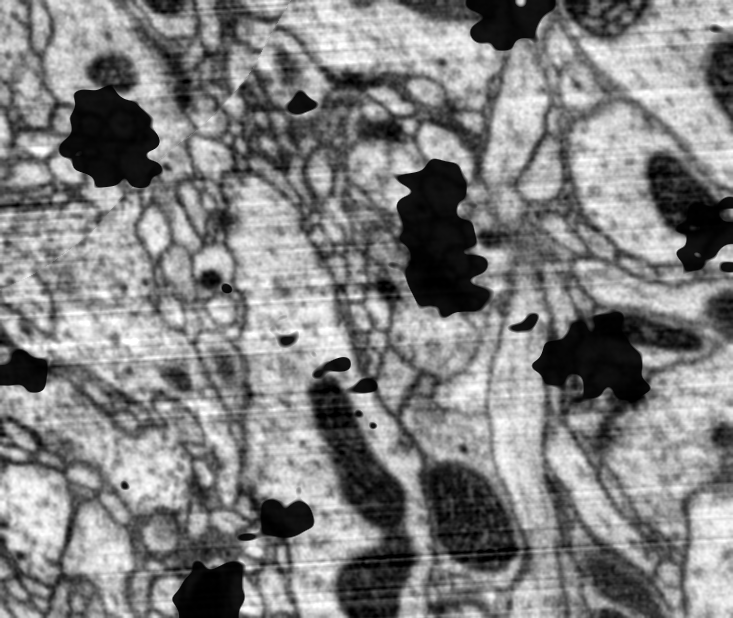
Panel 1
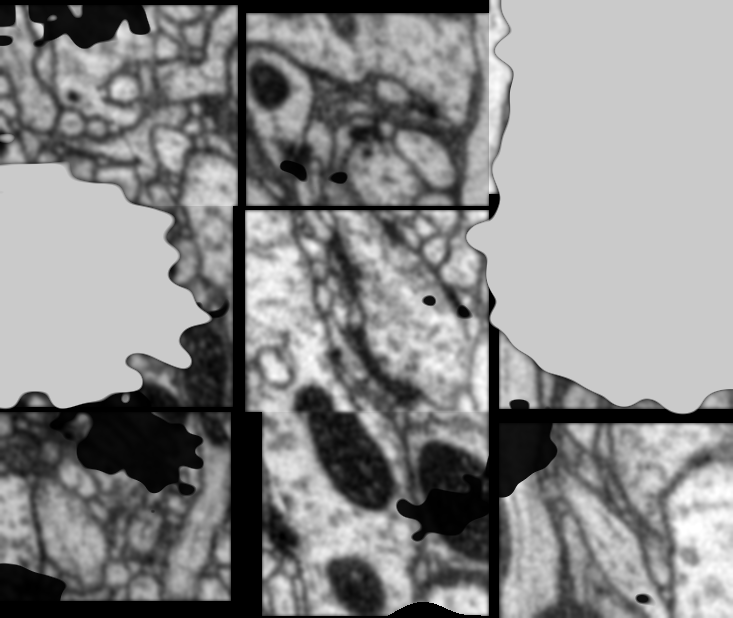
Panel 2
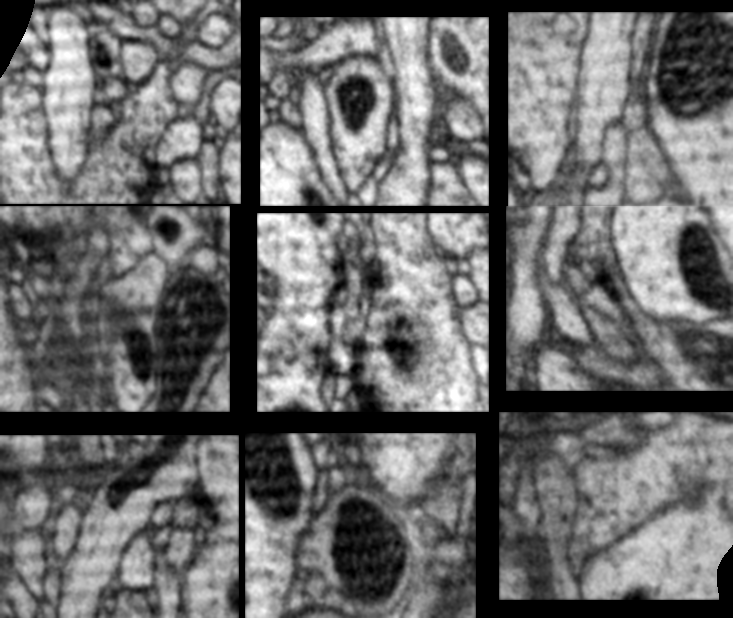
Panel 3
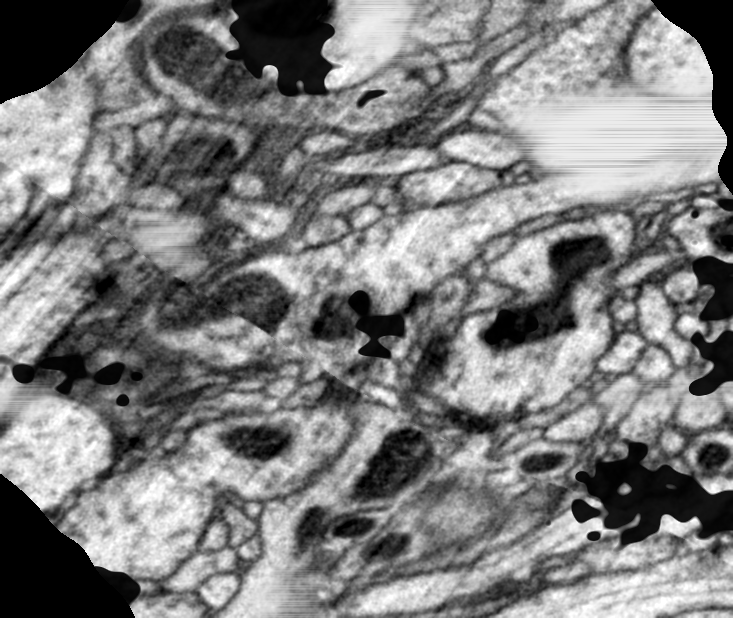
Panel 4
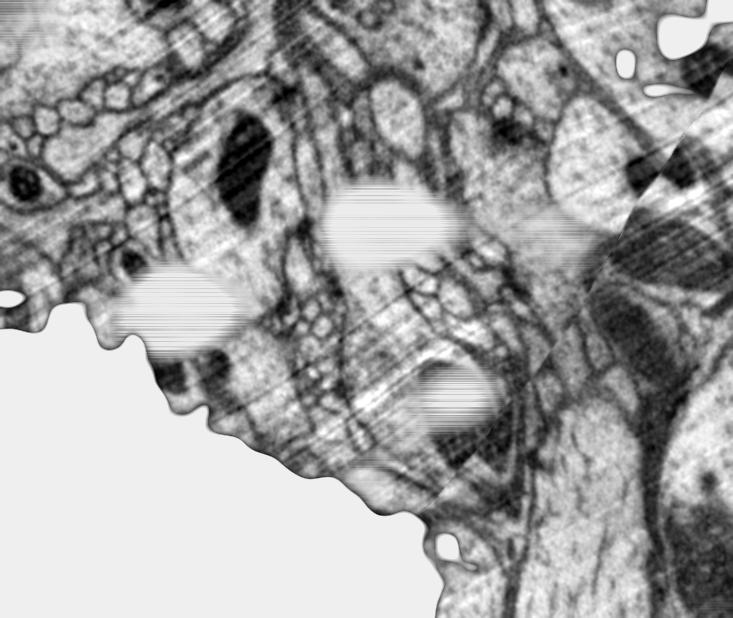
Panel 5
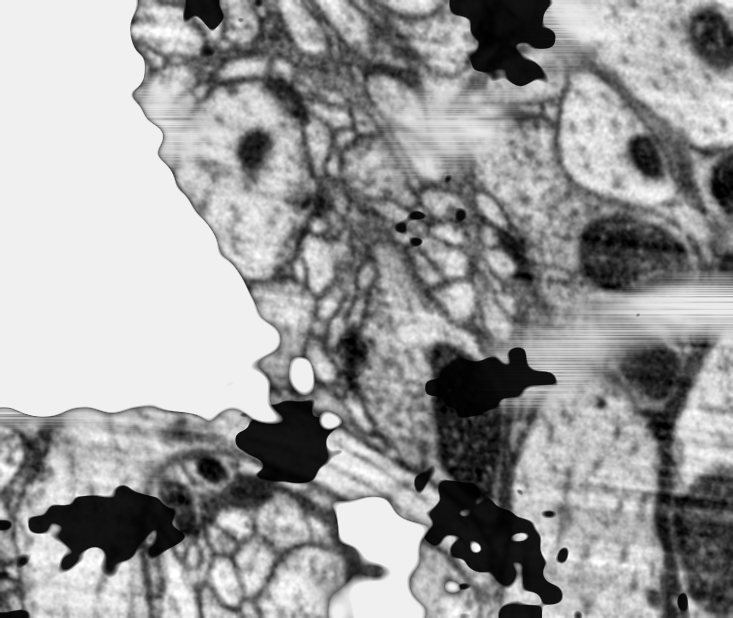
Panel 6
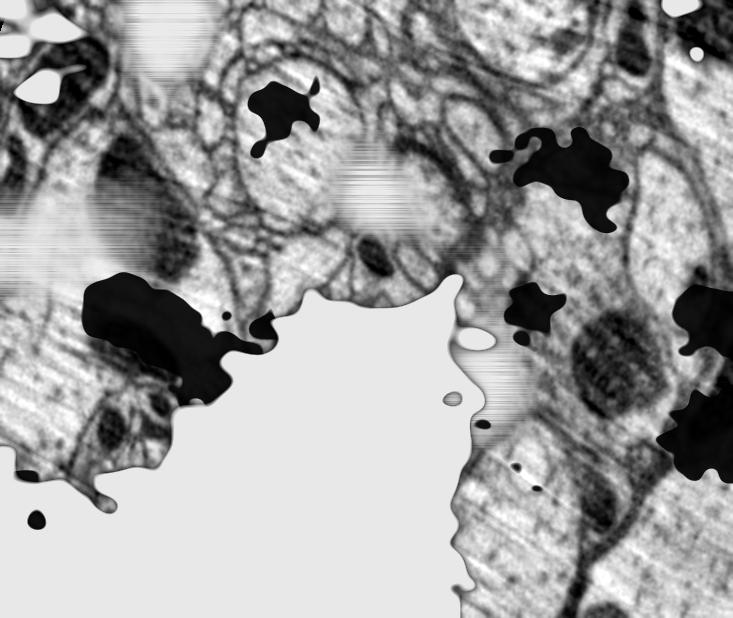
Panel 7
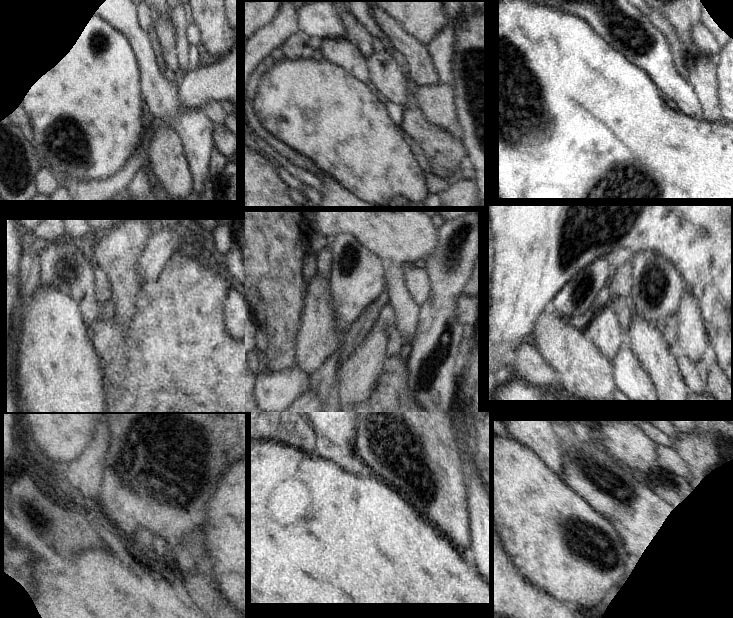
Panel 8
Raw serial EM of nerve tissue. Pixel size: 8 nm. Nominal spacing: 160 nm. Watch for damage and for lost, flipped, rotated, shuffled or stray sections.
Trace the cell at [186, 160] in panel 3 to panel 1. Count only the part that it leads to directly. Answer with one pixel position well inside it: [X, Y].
[176, 264]

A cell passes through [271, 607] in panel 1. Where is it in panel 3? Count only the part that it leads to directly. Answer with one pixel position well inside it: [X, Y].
[180, 545]

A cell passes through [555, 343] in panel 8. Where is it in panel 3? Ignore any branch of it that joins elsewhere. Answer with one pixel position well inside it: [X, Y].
[166, 585]

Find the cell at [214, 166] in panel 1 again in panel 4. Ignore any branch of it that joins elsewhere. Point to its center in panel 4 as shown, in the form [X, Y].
[625, 347]

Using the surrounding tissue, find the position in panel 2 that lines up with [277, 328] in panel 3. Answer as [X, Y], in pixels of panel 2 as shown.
[267, 339]

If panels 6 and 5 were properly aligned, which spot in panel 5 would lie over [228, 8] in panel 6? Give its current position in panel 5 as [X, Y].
[213, 16]

